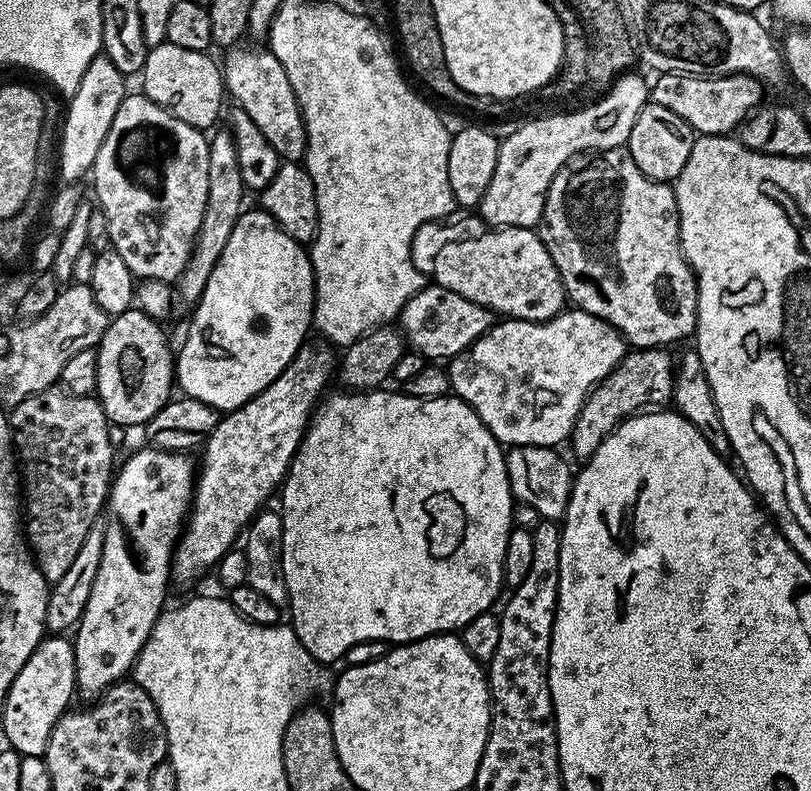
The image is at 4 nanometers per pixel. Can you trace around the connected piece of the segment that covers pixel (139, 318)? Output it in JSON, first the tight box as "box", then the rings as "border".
{"box":[95,306,174,426],"border":[[[135,306],[108,321],[108,329],[96,348],[98,386],[95,395],[113,425],[143,426],[173,395],[174,348],[168,345],[168,336],[160,328],[163,328],[161,321],[152,320]]]}

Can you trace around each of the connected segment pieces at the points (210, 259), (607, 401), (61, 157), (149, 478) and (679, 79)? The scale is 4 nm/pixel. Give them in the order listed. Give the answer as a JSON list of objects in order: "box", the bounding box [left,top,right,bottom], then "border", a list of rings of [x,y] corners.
[{"box":[178,130,246,306],"border":[[[228,130],[215,132],[211,133],[208,142],[208,193],[200,235],[196,238],[192,256],[178,281],[179,299],[181,296],[188,306],[194,306],[200,301],[202,290],[206,290],[206,282],[210,278],[210,270],[214,270],[222,250],[226,250],[226,241],[234,231],[234,222],[238,222],[241,212],[246,208],[246,203],[244,204],[246,189],[242,182],[242,170],[238,170],[236,144],[232,141],[232,133]]]},{"box":[570,347,676,462],"border":[[[663,347],[638,348],[629,351],[620,359],[620,364],[614,371],[589,392],[574,422],[570,437],[572,452],[580,462],[589,460],[598,450],[598,446],[602,446],[605,438],[623,420],[645,411],[649,406],[664,406],[671,401],[676,374],[674,356],[668,352],[671,351]]]},{"box":[58,55,126,182],"border":[[[106,55],[95,56],[86,66],[86,74],[82,74],[82,82],[78,90],[67,101],[66,115],[62,120],[62,135],[58,140],[58,174],[61,181],[80,182],[91,173],[92,163],[98,158],[98,150],[102,150],[102,142],[108,137],[110,122],[114,122],[114,114],[118,114],[120,103],[126,95],[126,77],[110,62]]]},{"box":[74,446,198,702],"border":[[[144,446],[121,468],[119,465],[115,473],[106,505],[106,542],[102,546],[98,578],[94,578],[90,602],[86,602],[86,610],[74,632],[76,692],[84,702],[99,700],[111,684],[121,683],[127,677],[124,675],[133,671],[142,646],[150,638],[156,619],[162,614],[164,599],[168,596],[168,576],[170,580],[174,572],[174,553],[186,528],[186,517],[198,475],[197,465],[194,460],[192,464],[190,457],[183,452],[163,452]]]},{"box":[650,72,765,136],"border":[[[661,72],[650,84],[651,103],[666,106],[678,114],[693,132],[701,136],[727,136],[735,133],[765,99],[765,85],[744,72],[729,76],[691,76],[688,72]]]}]

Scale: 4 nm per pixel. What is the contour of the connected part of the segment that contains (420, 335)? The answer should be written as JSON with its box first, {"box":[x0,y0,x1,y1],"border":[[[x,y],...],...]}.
{"box":[398,282,494,362],"border":[[[434,282],[415,292],[398,317],[398,328],[407,347],[419,352],[428,362],[447,362],[465,352],[483,332],[491,330],[493,323],[494,314],[489,308],[478,306],[478,302],[470,302],[470,298],[462,298],[462,294],[454,294],[454,290],[446,290]]]}

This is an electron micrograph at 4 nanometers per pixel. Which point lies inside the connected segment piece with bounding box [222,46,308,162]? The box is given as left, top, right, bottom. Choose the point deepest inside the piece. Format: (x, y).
(253, 76)

